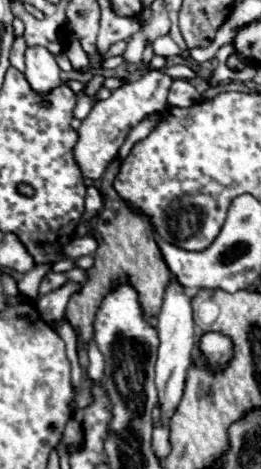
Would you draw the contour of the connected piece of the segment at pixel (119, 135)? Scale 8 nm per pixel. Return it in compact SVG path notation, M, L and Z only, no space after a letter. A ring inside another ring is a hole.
M153 70L145 76L141 76L139 80L121 86L107 100L101 100L93 106L91 114L83 120L81 128L77 130L79 140L73 148L73 156L75 156L75 162L77 162L83 178L99 180L103 176L107 164L117 156L129 130L133 126L137 126L147 114L163 112L167 108L167 94L169 94L171 82L173 80L169 76L165 76L159 70Z

